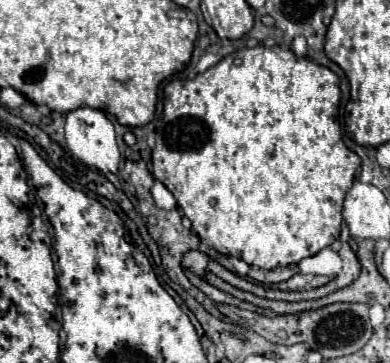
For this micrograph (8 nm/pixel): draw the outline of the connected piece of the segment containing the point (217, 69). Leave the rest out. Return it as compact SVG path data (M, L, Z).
M258 45L258 47L252 47L252 49L246 49L244 53L242 53L242 49L238 49L238 51L232 51L230 55L226 55L224 59L220 59L216 65L212 65L208 71L204 71L204 73L200 73L200 75L196 75L192 81L190 79L186 79L186 81L170 81L166 87L164 87L164 111L162 111L162 121L160 121L160 125L156 127L156 147L152 149L152 175L160 181L160 183L164 183L166 185L166 189L176 197L176 201L178 201L178 207L182 207L182 211L184 211L184 215L190 219L190 223L192 223L192 229L198 233L198 237L204 241L204 243L208 243L208 245L212 245L212 247L216 247L222 255L228 255L228 257L238 257L238 259L244 259L248 265L254 265L254 267L262 267L262 269L274 269L276 265L278 267L286 267L286 265L296 265L296 263L300 263L304 257L310 257L310 255L316 255L320 249L324 249L324 247L330 247L338 237L340 237L340 225L342 225L342 203L344 203L344 195L348 193L348 189L352 187L352 183L354 183L354 177L356 177L356 169L360 167L360 157L354 153L354 151L350 151L346 145L344 145L344 141L342 141L342 131L340 131L340 123L338 123L338 103L340 103L340 85L336 85L336 81L338 81L338 77L328 69L328 67L322 67L322 65L316 65L314 61L310 61L310 59L306 59L306 57L298 57L298 55L294 55L290 49L280 49L280 47L262 47L262 45Z

